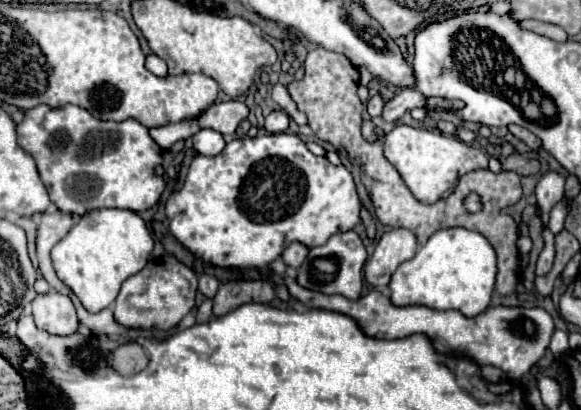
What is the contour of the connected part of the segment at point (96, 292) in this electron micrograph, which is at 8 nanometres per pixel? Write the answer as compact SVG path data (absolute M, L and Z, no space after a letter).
M102 208L84 214L82 220L52 248L52 264L58 278L72 288L82 306L88 312L100 312L116 300L122 282L146 266L152 248L154 240L136 212Z

